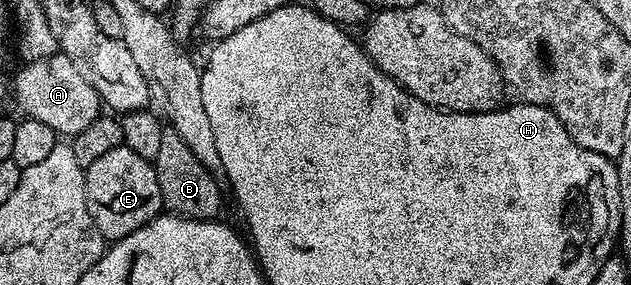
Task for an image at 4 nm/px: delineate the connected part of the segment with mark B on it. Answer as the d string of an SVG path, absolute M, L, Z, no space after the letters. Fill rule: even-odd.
M174 131L164 132L153 164L157 183L161 183L166 212L194 221L214 221L220 216L219 208L223 205L223 197L219 194L220 182L201 163L197 163L197 155L185 147L185 139L181 139Z

